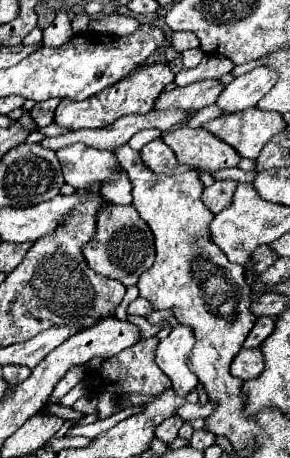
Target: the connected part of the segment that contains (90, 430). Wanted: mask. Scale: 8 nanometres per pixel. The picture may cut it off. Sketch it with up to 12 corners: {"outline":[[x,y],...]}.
{"outline":[[129,407],[89,425],[75,424],[66,436],[93,439],[123,419],[143,413],[145,407]]}

